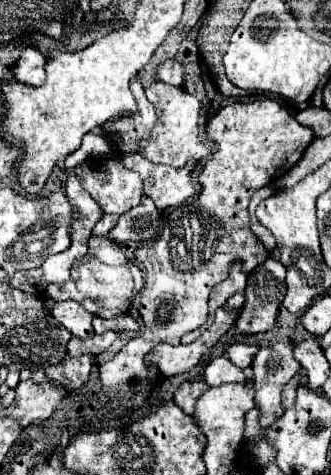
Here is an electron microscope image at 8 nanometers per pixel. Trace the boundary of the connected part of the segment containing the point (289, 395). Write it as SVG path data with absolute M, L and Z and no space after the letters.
M298 373L298 375L294 375L294 377L284 385L284 389L282 389L282 405L284 405L286 409L294 405L294 401L296 401L296 389L300 387L300 383L302 383L302 375Z

